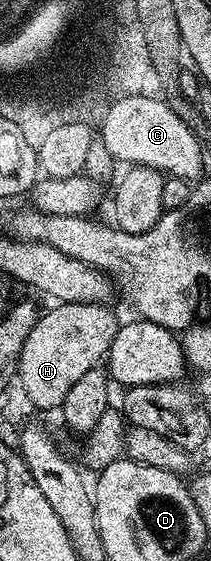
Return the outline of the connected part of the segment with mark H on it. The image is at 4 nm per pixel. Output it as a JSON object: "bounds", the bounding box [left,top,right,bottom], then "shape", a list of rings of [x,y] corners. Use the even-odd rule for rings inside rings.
{"bounds":[17,302,121,411],"shape":[[[64,302],[53,307],[38,317],[23,344],[17,382],[35,407],[54,411],[60,409],[75,382],[83,378],[87,370],[102,363],[121,322],[104,303]]]}

